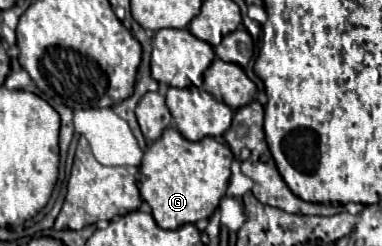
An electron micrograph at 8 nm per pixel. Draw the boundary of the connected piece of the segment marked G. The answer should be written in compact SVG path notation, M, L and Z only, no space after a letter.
M167 127L163 135L147 147L139 167L139 191L149 203L157 225L163 229L177 229L185 223L209 219L227 191L231 161L233 155L225 143L213 137L193 143L177 129Z

